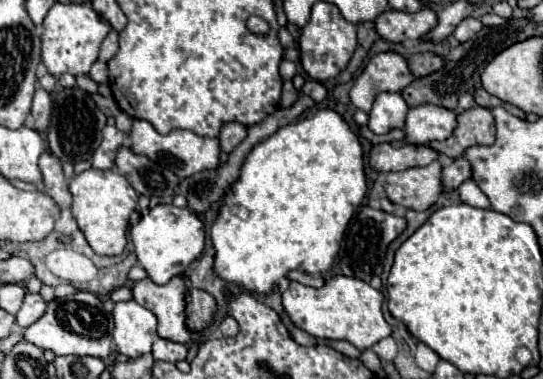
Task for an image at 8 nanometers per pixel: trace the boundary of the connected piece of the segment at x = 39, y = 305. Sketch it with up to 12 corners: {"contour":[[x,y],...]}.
{"contour":[[26,293],[16,325],[26,329],[46,311],[40,295]]}

